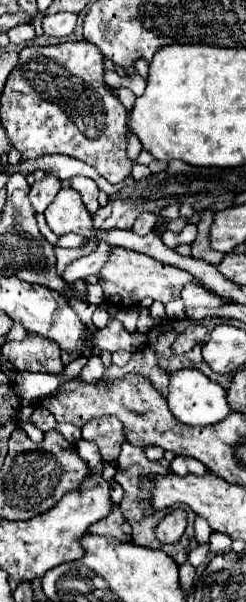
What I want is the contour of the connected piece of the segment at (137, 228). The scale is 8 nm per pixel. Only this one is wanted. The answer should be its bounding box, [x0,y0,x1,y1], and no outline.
[131,213,155,235]

